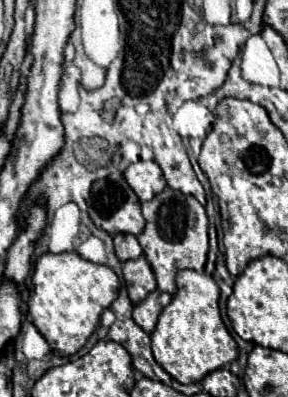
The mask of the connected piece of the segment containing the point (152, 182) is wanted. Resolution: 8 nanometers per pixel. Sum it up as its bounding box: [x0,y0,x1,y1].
[123,161,165,201]

